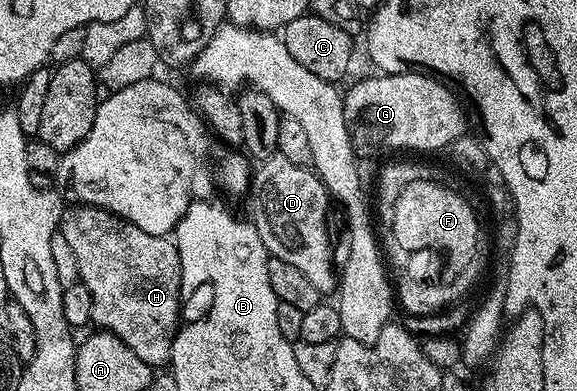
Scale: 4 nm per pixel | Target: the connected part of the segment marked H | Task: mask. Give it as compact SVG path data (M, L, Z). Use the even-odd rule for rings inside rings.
M69 205L62 210L59 233L75 253L79 282L91 289L91 317L100 330L117 335L147 361L150 367L168 364L173 353L173 339L177 335L179 316L183 306L181 294L181 266L177 244L164 235L143 233L130 219L120 219L104 207Z

